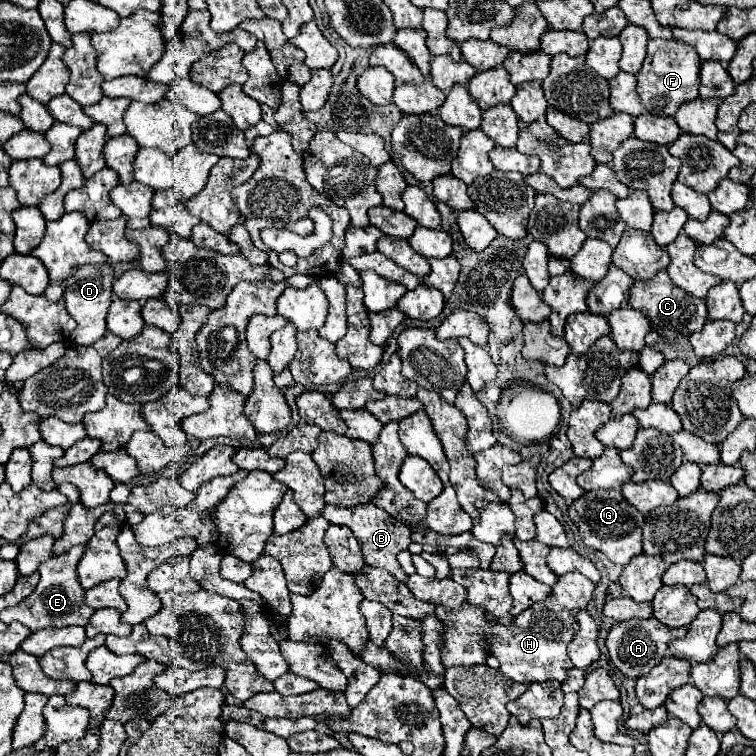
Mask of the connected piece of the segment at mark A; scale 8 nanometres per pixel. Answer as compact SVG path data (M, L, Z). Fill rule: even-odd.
M647 618L647 620L625 620L619 622L611 628L609 636L607 636L607 648L609 648L609 656L611 662L629 678L637 678L647 674L663 656L669 640L673 638L683 638L687 634L687 628L669 628L663 626L657 618Z

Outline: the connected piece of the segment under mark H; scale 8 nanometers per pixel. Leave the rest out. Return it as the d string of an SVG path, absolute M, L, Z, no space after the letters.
M579 572L563 574L557 586L553 586L549 598L521 612L509 628L497 626L497 630L489 630L489 634L497 634L497 638L493 638L493 642L489 644L493 654L497 654L501 662L501 672L507 678L521 684L533 684L545 680L563 682L569 666L573 666L567 654L567 646L573 640L573 634L577 634L577 620L573 618L573 614L577 614L577 610L583 610L587 606L593 588L595 584Z

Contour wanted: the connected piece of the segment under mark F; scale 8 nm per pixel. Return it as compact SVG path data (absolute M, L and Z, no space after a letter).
M677 38L649 40L647 56L637 74L637 92L647 112L655 116L673 116L683 102L695 100L699 96L699 70L701 58L695 54L693 48L689 48L689 44Z

